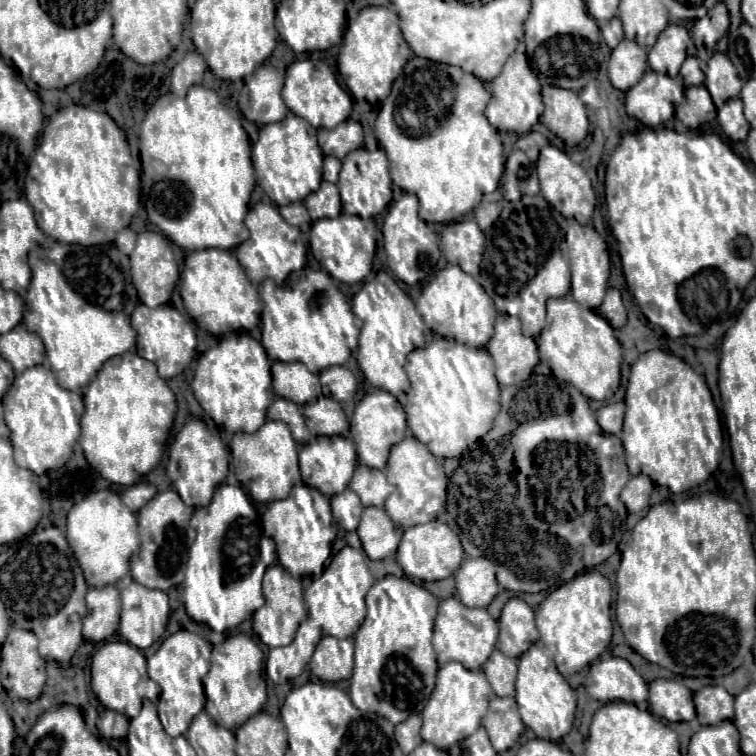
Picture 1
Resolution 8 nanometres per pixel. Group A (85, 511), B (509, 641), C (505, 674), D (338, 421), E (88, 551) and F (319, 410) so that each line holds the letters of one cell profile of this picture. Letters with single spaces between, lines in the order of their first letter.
A E
B
C
D F

